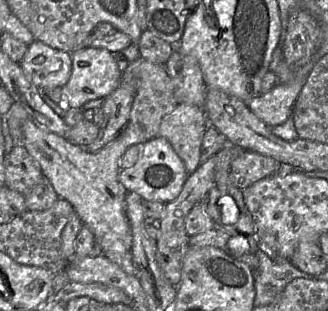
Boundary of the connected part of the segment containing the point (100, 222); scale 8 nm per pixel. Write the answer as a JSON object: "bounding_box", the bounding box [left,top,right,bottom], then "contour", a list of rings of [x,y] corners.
{"bounding_box":[19,118,150,251],"contour":[[[31,118],[22,123],[21,130],[22,143],[19,145],[24,146],[40,164],[44,177],[50,181],[59,198],[70,202],[97,241],[117,241],[130,251],[132,232],[126,214],[127,190],[118,178],[119,161],[130,146],[150,140],[142,125],[128,122],[115,139],[96,153],[90,153],[84,147],[45,130]]]}

